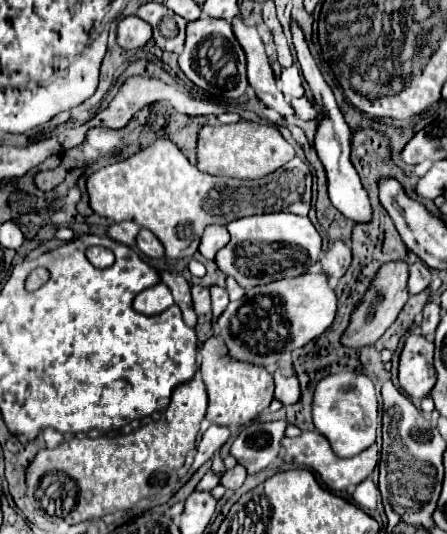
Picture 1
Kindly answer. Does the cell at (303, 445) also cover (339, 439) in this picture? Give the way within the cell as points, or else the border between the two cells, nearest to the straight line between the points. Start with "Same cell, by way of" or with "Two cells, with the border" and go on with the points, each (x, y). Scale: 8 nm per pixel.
Two cells, with the border (315, 431), (318, 431), (325, 439), (328, 439), (334, 454), (340, 458), (353, 458), (376, 443)

